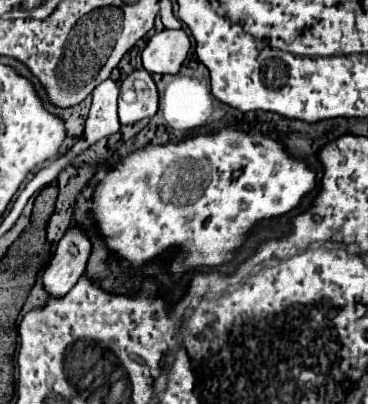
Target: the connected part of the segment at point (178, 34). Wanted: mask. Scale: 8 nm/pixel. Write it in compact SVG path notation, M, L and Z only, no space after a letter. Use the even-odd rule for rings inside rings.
M164 29L160 33L156 33L152 37L152 43L146 45L146 49L142 51L142 63L144 63L144 69L148 73L178 73L180 65L184 63L186 55L190 51L190 39L186 35L184 29Z

